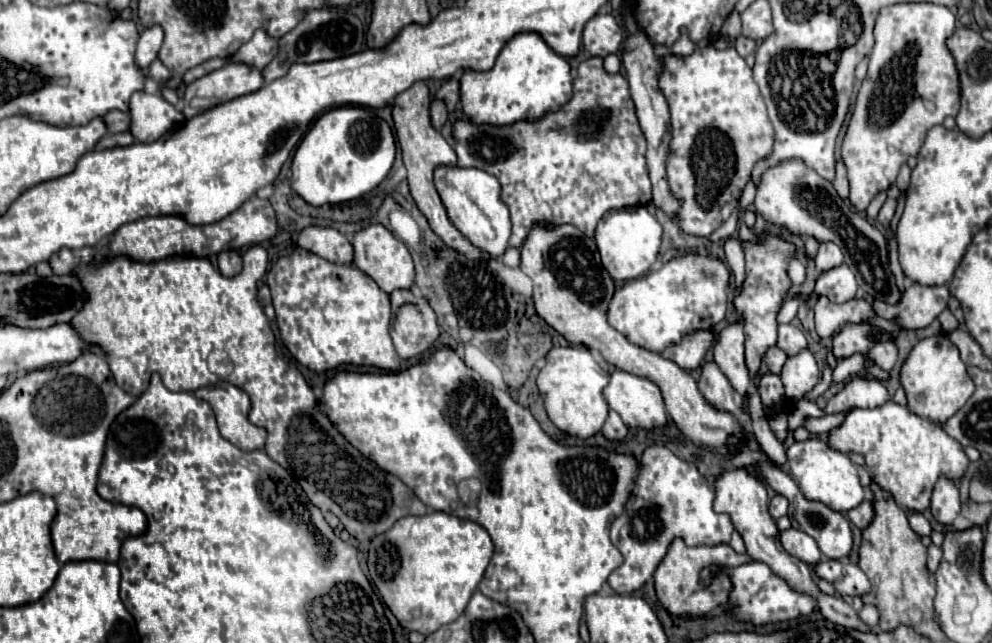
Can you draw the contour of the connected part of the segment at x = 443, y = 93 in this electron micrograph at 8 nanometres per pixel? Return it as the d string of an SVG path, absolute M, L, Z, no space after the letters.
M455 78L447 80L447 82L439 88L437 98L445 100L447 108L453 112L453 110L457 108L457 104L459 104L459 80L455 80Z

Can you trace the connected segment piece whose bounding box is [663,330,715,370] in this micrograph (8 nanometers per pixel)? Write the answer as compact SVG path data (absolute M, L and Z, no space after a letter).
M701 330L697 334L689 334L677 346L669 346L669 350L665 350L663 356L673 360L673 362L677 362L685 370L699 368L701 362L705 362L707 348L711 346L713 338L715 338L715 334L709 332L709 330Z

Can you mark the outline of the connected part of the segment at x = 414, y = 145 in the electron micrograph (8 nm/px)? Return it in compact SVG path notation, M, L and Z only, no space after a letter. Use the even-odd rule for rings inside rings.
M417 82L413 84L409 90L405 90L403 94L399 94L395 98L395 106L393 106L393 120L395 120L395 132L397 132L397 138L399 138L399 144L401 144L401 150L403 150L403 162L407 166L407 182L409 182L409 188L411 188L411 196L417 204L417 208L423 212L423 216L427 218L431 230L443 240L443 244L463 256L467 256L469 260L481 260L481 262L489 262L491 256L473 246L455 226L453 222L449 220L447 212L445 212L445 206L435 190L435 184L433 184L433 170L437 166L457 166L457 156L455 156L455 150L447 144L447 140L433 128L431 124L431 116L429 116L429 90L423 82Z

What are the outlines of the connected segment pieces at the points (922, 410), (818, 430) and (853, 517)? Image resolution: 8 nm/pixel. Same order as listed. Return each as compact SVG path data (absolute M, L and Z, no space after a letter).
M947 334L925 338L913 348L901 368L901 384L907 390L909 408L915 414L941 424L947 422L971 398L975 390L975 384L967 374L967 366L963 364L959 350Z
M827 414L827 416L819 418L819 420L805 420L803 428L807 428L811 434L825 434L831 428L839 426L843 422L843 418L845 418L845 414L831 414L831 416Z
M863 500L857 508L849 510L847 516L849 516L849 520L851 520L857 528L861 528L861 530L867 528L867 526L871 524L873 516L875 516L875 512L873 512L873 502L871 502L871 500Z

